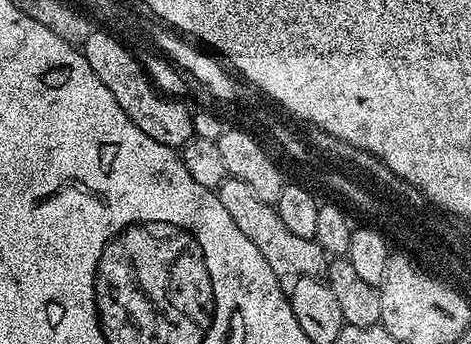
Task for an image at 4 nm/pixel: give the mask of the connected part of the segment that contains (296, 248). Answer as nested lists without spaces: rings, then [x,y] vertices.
[[[226,176],[225,182],[215,192],[219,203],[223,203],[227,215],[231,215],[232,221],[235,222],[235,227],[239,227],[239,231],[243,231],[243,235],[247,235],[247,239],[255,243],[259,255],[267,259],[267,267],[271,267],[276,277],[296,279],[326,276],[327,254],[323,251],[323,247],[319,247],[314,239],[302,239],[300,235],[293,234],[283,223],[283,219],[279,219],[276,208],[263,203],[263,199],[259,199],[259,195],[255,195],[255,191],[247,187],[247,183]]]

